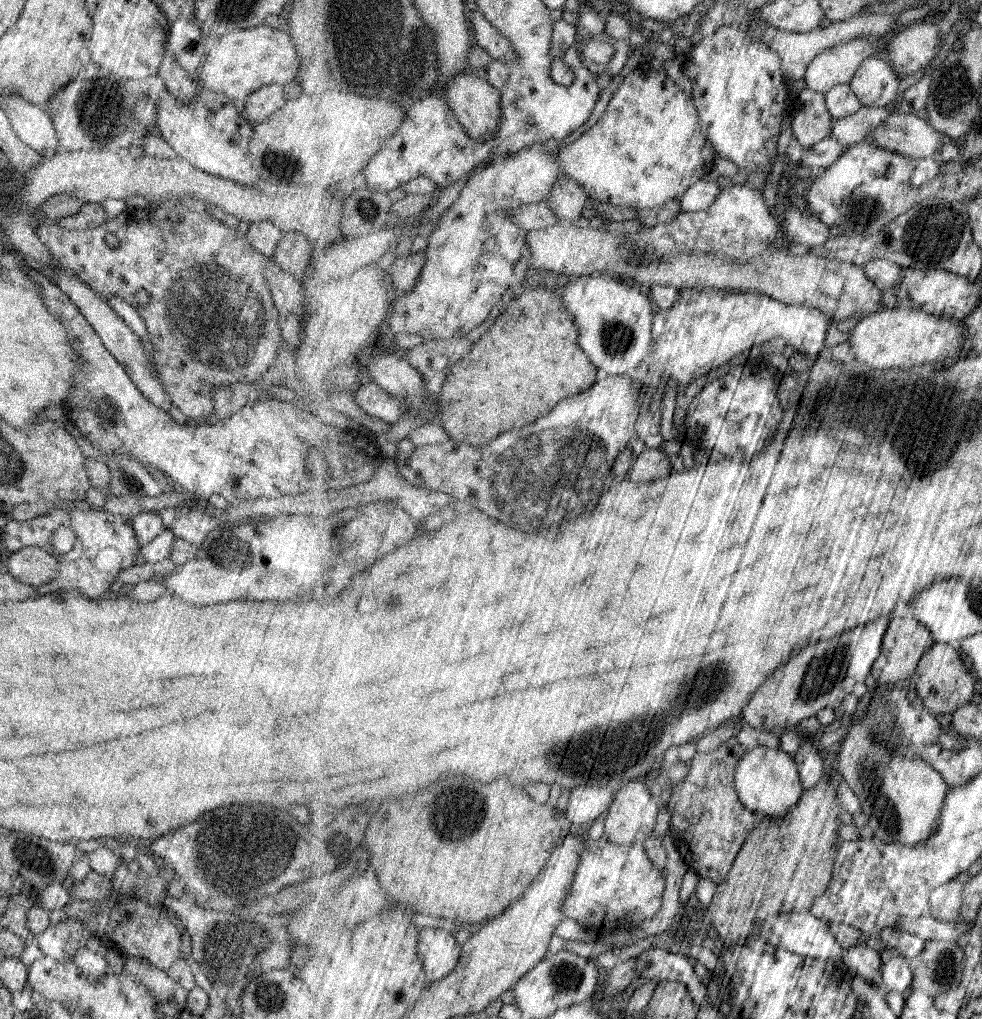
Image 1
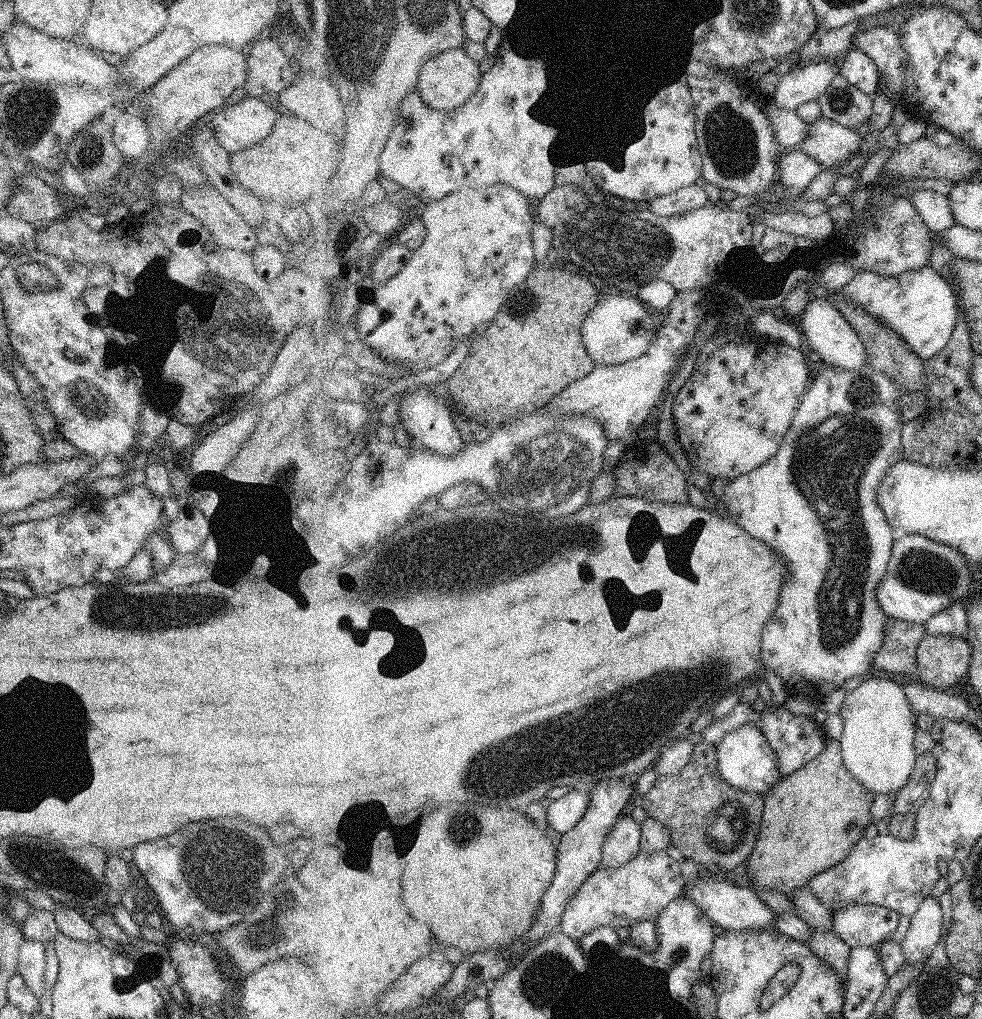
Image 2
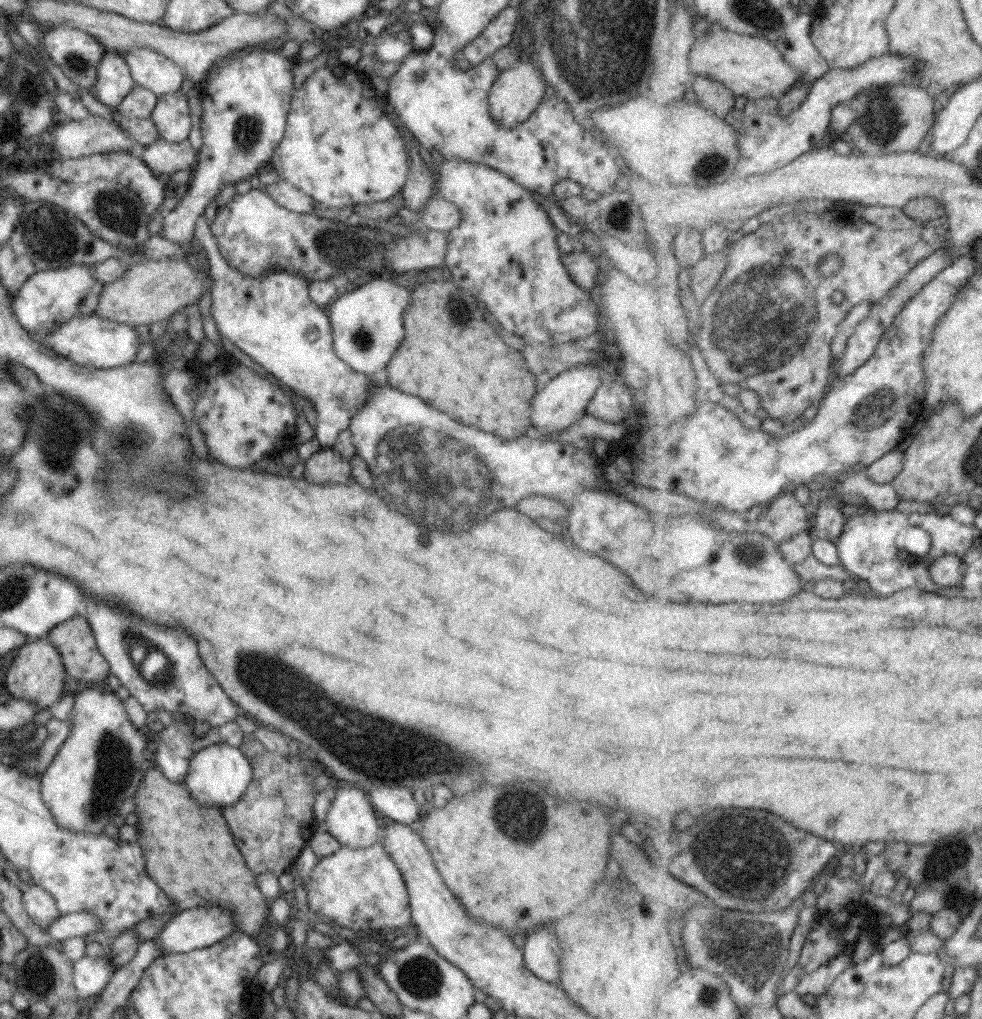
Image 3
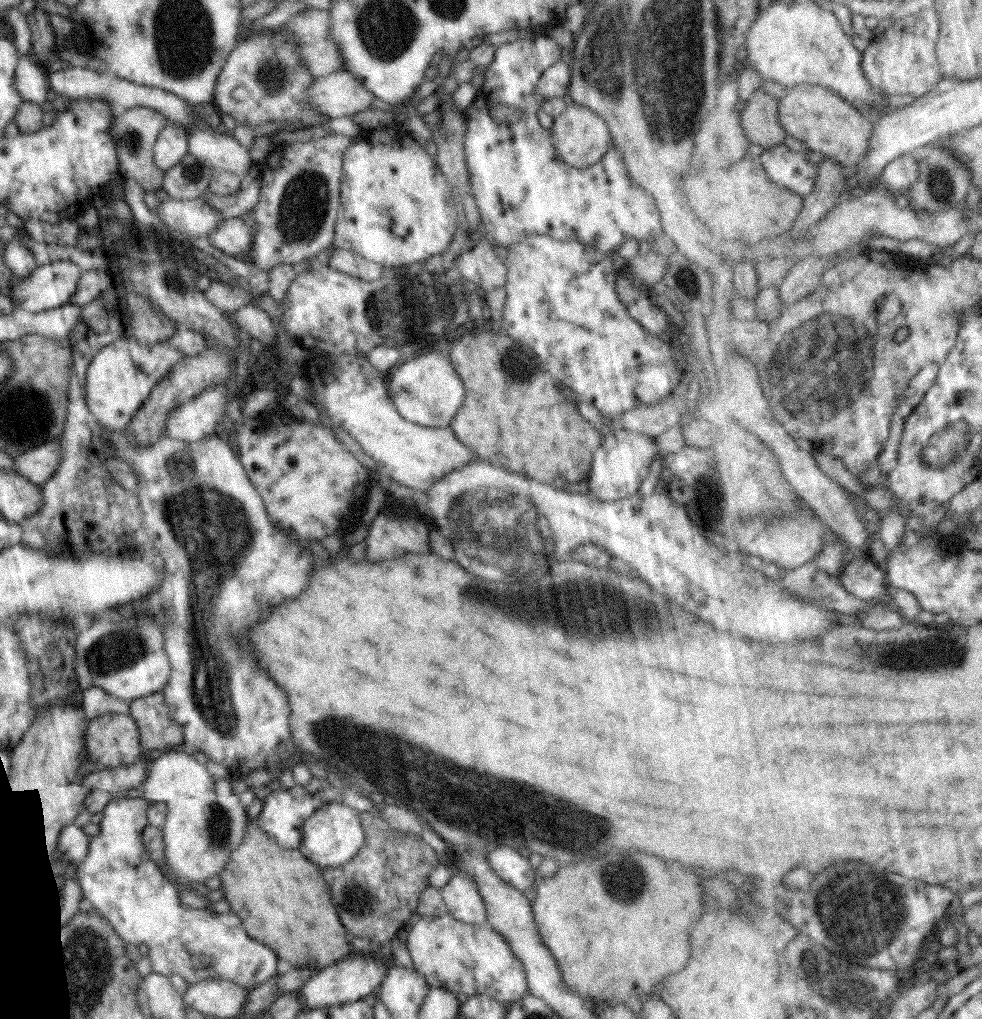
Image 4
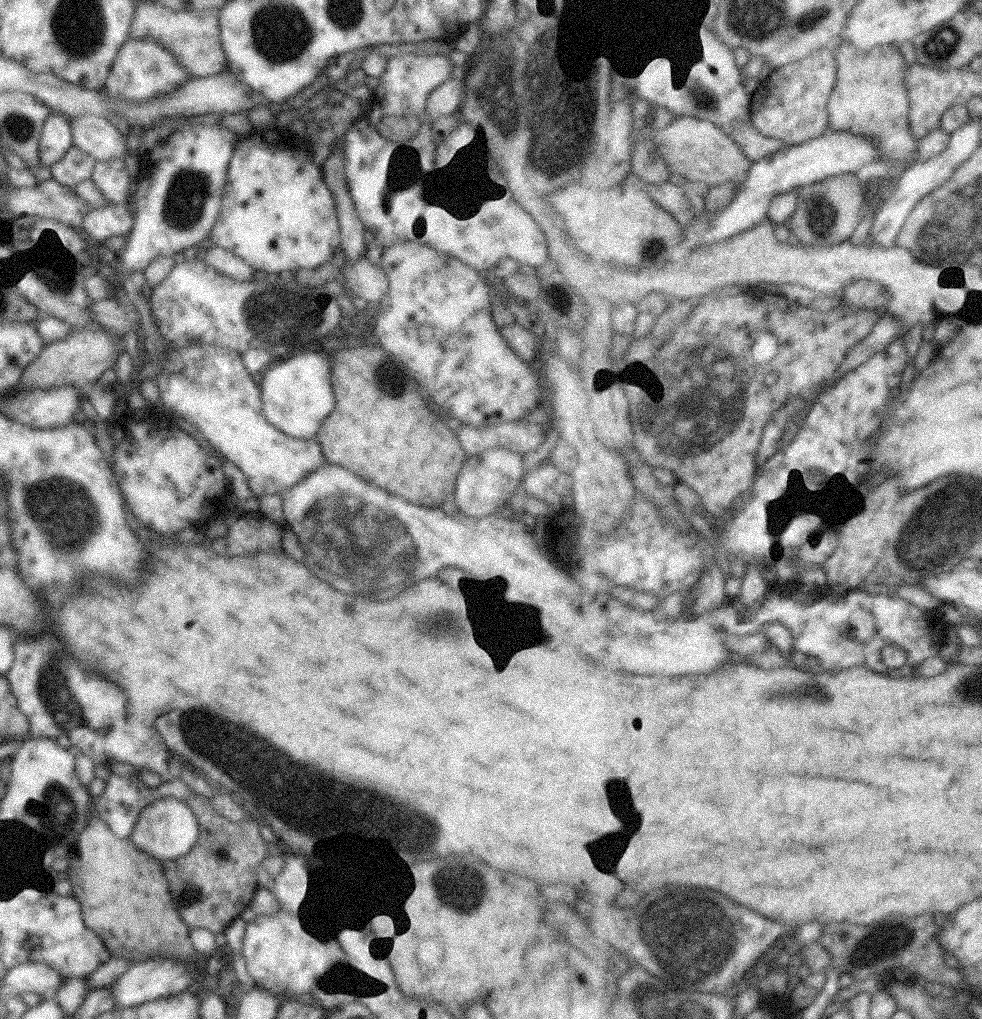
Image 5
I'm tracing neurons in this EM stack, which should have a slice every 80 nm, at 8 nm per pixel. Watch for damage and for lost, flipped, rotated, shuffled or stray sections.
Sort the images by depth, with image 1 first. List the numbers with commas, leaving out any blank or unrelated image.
1, 3, 5, 4, 2

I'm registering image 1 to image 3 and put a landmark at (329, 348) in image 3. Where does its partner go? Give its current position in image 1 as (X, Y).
(652, 348)

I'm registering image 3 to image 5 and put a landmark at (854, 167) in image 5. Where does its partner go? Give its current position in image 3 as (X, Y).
(916, 82)

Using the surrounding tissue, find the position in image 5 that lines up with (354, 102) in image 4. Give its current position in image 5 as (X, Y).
(245, 103)

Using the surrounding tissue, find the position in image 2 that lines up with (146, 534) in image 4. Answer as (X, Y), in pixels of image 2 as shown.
(903, 460)

